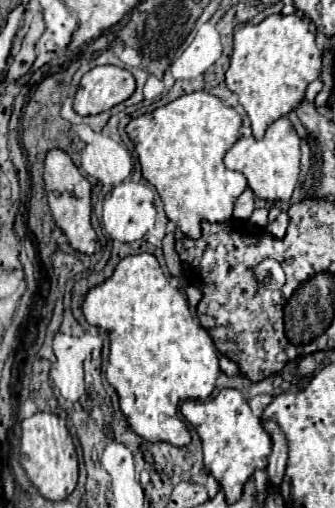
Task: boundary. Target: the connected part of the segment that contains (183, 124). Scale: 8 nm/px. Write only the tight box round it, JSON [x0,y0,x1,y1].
[125,91,247,239]

